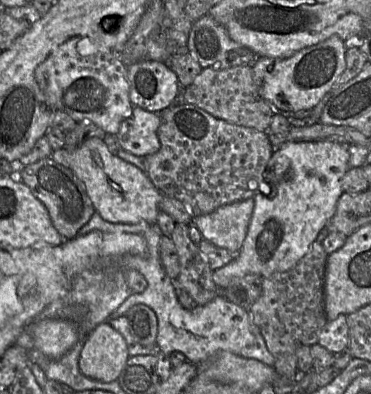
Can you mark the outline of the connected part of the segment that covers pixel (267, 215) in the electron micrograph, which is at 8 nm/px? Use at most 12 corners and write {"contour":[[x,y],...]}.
{"contour":[[288,142],[220,289],[287,271],[337,209],[348,146]]}

